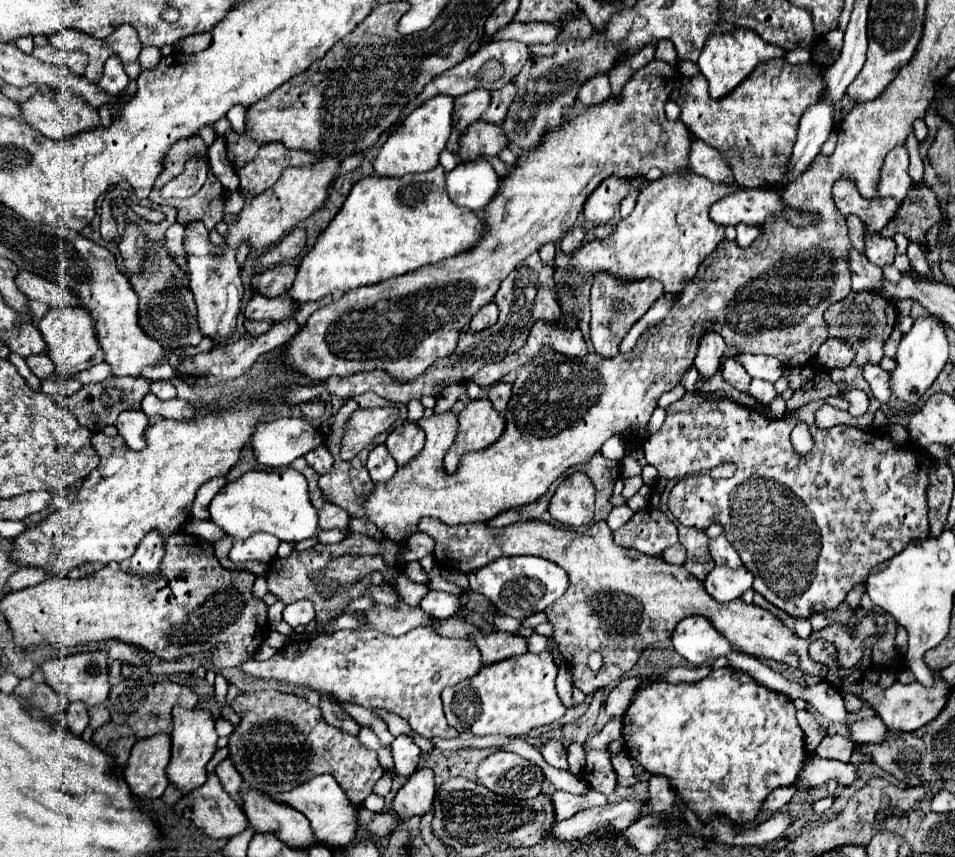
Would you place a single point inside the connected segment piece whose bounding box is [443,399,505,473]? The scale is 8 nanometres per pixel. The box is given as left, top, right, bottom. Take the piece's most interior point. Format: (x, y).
(480, 425)

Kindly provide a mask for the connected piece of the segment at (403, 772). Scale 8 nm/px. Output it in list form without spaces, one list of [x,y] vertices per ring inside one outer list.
[[[409,735],[395,737],[395,741],[391,743],[391,753],[393,753],[393,765],[397,775],[409,777],[417,769],[421,749]]]

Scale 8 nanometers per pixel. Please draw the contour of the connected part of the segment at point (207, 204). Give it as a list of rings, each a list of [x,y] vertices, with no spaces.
[[[211,177],[207,179],[207,183],[201,187],[199,193],[195,193],[191,199],[175,199],[175,203],[171,203],[173,207],[177,207],[177,223],[187,223],[193,219],[201,219],[205,223],[205,227],[209,231],[213,231],[217,227],[219,221],[223,221],[225,215],[225,201],[227,195],[219,193],[219,179]]]

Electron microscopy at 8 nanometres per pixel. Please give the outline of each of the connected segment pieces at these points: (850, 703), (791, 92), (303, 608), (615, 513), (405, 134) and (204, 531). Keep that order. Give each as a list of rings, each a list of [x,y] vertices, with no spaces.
[[[845,693],[843,699],[845,699],[845,707],[847,707],[847,711],[849,711],[851,715],[857,715],[857,713],[863,709],[863,703],[861,703],[861,699],[859,699],[857,695]]]
[[[785,59],[759,63],[755,71],[721,99],[711,99],[703,75],[681,77],[669,99],[681,107],[679,119],[695,137],[715,147],[729,163],[741,187],[773,187],[787,181],[791,149],[797,141],[803,111],[823,93],[823,67],[817,63],[791,65]]]
[[[307,599],[295,601],[295,603],[287,605],[285,611],[283,611],[283,621],[289,623],[291,627],[307,625],[313,617],[315,617],[315,609],[313,609],[313,603],[307,601]]]
[[[623,505],[623,507],[613,507],[613,511],[611,511],[609,517],[607,517],[609,529],[611,529],[611,531],[619,529],[623,523],[627,523],[627,521],[631,519],[631,515],[633,515],[633,511],[631,511],[627,505]]]
[[[435,95],[421,103],[403,123],[397,127],[387,141],[381,145],[373,169],[377,175],[385,177],[403,177],[407,173],[423,173],[431,171],[439,163],[439,153],[445,149],[445,143],[453,129],[453,105],[455,99],[451,95]]]
[[[191,519],[191,521],[185,523],[183,529],[191,535],[197,535],[197,537],[209,541],[209,543],[213,543],[213,541],[217,541],[225,535],[223,529],[217,529],[217,525],[213,525],[213,521],[195,521],[195,519]]]

